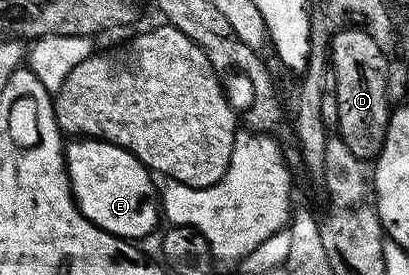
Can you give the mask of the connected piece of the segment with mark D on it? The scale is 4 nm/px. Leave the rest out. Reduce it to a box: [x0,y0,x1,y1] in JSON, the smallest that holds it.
[329,26,389,161]

